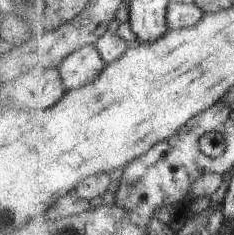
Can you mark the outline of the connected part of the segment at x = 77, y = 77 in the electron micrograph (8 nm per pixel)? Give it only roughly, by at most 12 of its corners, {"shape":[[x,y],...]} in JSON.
{"shape":[[95,44],[66,56],[59,69],[69,91],[98,79],[107,63]]}

